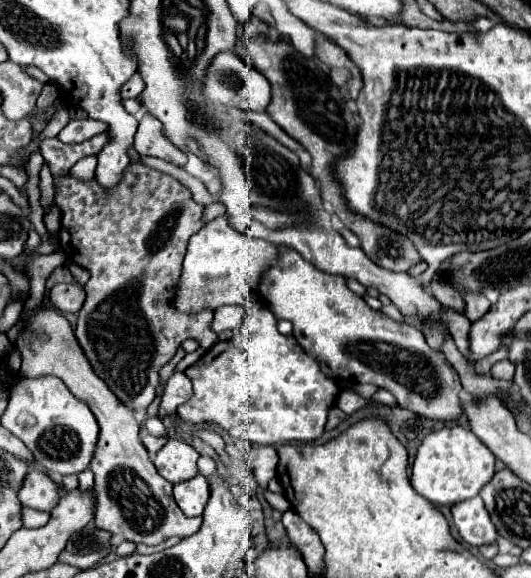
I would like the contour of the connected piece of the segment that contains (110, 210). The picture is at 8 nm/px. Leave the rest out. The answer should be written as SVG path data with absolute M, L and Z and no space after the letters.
M129 164L123 174L123 182L119 182L119 186L111 192L99 188L95 178L79 182L73 176L67 176L59 182L59 190L55 190L55 204L61 210L59 242L65 256L69 262L73 260L91 274L85 284L87 300L79 312L75 328L77 340L83 344L95 374L109 386L109 390L129 410L137 414L145 412L155 400L161 366L175 356L185 338L199 340L203 350L209 350L219 340L217 334L211 332L211 310L185 314L173 306L187 242L203 226L203 206L193 202L191 192L173 176L161 174L145 164Z

